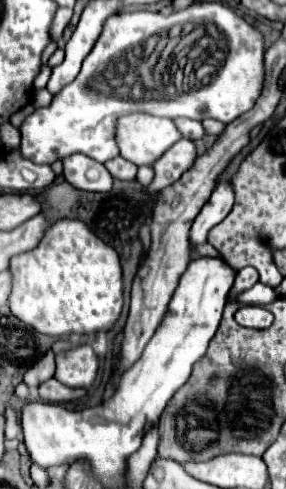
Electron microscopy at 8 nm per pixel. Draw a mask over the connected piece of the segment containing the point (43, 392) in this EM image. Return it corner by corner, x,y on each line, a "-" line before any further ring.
48,379
48,381
40,383
38,393
48,403
66,403
66,401
72,401
72,399
80,399
86,391
84,389
66,387
60,381
56,381
56,379

